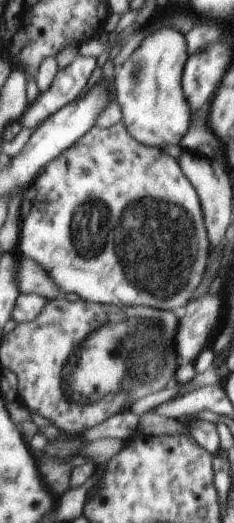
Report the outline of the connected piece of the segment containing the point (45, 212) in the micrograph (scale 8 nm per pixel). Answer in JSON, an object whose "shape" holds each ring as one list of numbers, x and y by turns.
{"shape":[[123,122,112,128,100,128,96,124,84,139,78,140,78,144,74,144,69,151,64,152,60,158,46,167,45,172,36,178,33,188,36,188,36,200,33,198,32,210,22,223,20,254,42,264,42,268,46,268,46,272,50,272,50,278,54,278,54,282,57,282,58,288,62,290,63,294,74,292,84,300,103,305,118,304,120,306,122,304,122,307,142,305,170,312,176,312,192,298,192,292,198,288,198,284,202,280,202,270,204,270,206,254,208,254,206,252,208,242,206,242,206,230,196,192,190,186,190,182,186,180,186,176,182,174,176,159,170,157,170,154,136,140]]}

